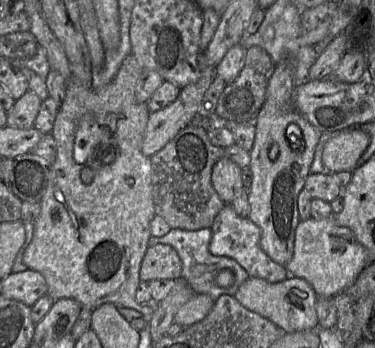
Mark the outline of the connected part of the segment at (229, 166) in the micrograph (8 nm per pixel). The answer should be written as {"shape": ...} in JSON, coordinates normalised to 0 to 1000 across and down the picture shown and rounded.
{"shape":[[[605,451],[589,454],[571,471],[563,520],[600,586],[616,586],[645,546],[656,546],[645,526],[645,486]]]}

